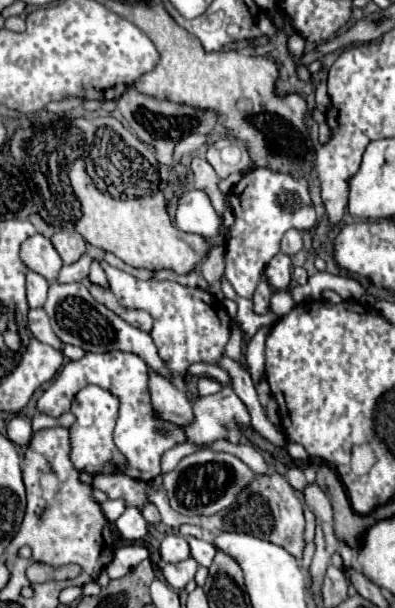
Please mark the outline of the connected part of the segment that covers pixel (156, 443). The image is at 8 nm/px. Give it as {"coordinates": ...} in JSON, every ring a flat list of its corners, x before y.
{"coordinates":[[105,352,105,354,85,354,81,360,73,360,69,364,65,364,61,368,61,372,57,374,57,378,53,380,53,384,43,392,43,396,37,400,37,410,45,412,47,416,61,416,65,412,71,410,71,402,75,398,75,394,89,386,101,386,103,390,109,390,113,396,119,398,119,418,115,424,115,446,117,450,125,456,127,464,115,466,115,472,123,472,135,480,143,480,143,482,151,482,153,478,161,476,161,456,163,452,167,452,169,448,183,444,187,440,183,428,179,424,161,420,153,406,151,406,151,394,149,394,149,372,147,372,147,364,129,352]]}

